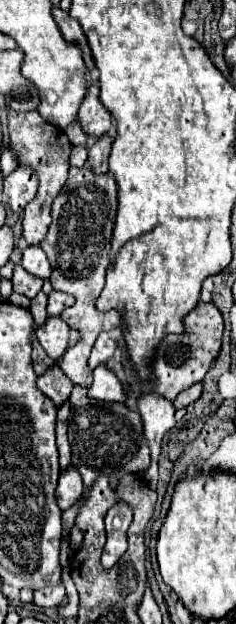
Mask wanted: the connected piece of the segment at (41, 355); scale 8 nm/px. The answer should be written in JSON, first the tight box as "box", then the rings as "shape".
{"box":[31,327,55,375],"shape":[[[33,327],[33,353],[31,353],[31,357],[33,357],[33,367],[35,367],[35,373],[37,375],[41,375],[49,365],[53,365],[55,361],[41,349],[41,345],[37,345],[37,337],[35,337],[35,329],[37,327]]]}

